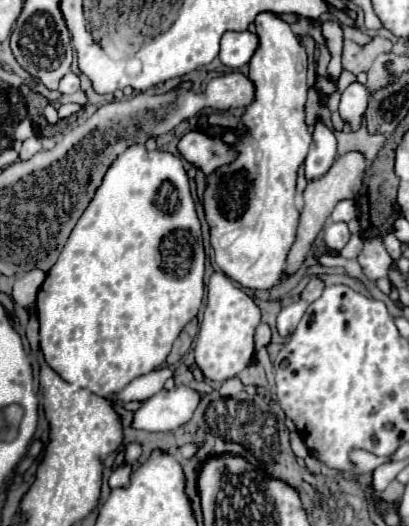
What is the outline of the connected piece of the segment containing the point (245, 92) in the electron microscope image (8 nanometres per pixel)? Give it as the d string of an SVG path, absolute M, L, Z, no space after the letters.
M233 71L221 77L221 111L243 109L253 101L255 101L255 85L247 75Z

